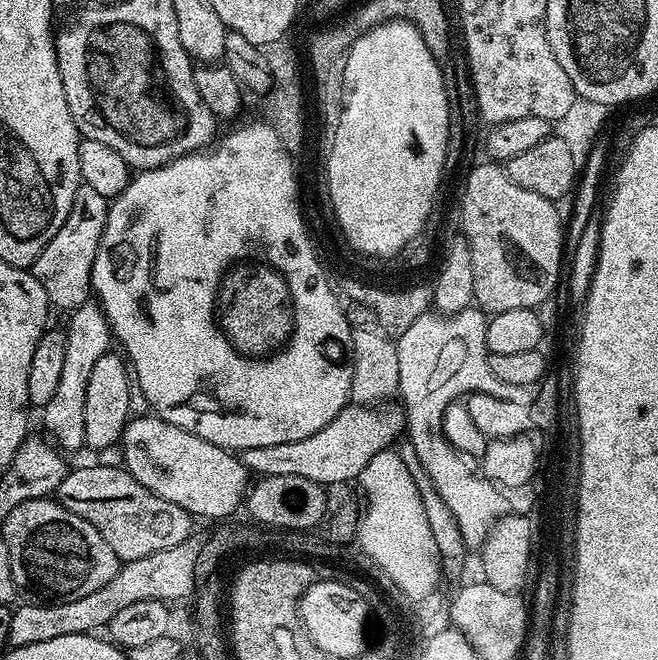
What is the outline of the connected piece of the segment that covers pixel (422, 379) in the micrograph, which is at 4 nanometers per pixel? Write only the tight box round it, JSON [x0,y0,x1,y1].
[396,306,535,510]

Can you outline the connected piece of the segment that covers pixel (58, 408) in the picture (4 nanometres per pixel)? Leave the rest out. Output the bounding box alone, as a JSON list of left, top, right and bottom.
[42,303,114,453]

